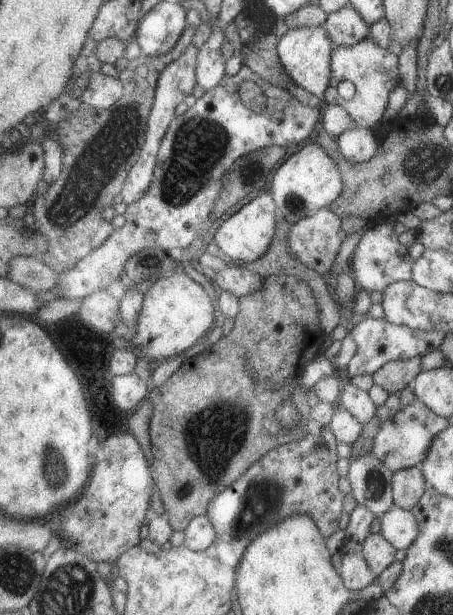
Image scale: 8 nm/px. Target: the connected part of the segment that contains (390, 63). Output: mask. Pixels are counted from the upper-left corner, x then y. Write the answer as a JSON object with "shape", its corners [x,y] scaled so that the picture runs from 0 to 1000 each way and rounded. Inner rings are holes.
{"shape":[[[810,60],[766,76],[733,78],[728,111],[731,125],[711,154],[711,167],[753,172],[792,208],[819,208],[832,203],[841,195],[841,185],[850,180],[859,148],[881,135],[876,85],[863,78],[839,78]],[[753,132],[770,132],[779,138],[784,148],[775,161],[757,161],[748,154],[744,138]]]}

